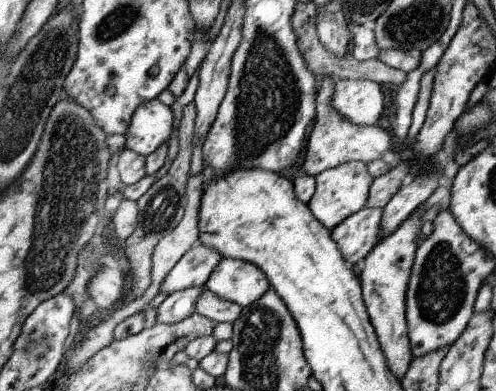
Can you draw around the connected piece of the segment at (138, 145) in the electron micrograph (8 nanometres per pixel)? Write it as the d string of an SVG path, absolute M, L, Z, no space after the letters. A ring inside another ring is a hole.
M158 98L140 103L135 113L131 116L128 130L124 133L124 147L139 155L147 157L159 146L167 144L173 127L173 113L169 106L164 105Z

